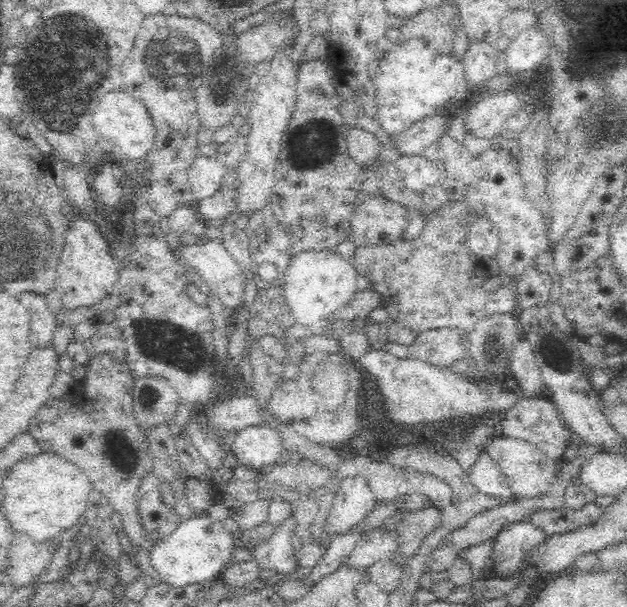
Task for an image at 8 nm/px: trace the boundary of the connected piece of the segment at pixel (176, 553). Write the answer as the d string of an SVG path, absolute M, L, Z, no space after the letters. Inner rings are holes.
M200 515L181 521L170 536L163 535L163 539L156 542L149 554L149 564L165 584L185 587L186 584L195 585L210 578L219 578L232 558L235 547L232 527L224 527L221 521L214 521L208 515Z

